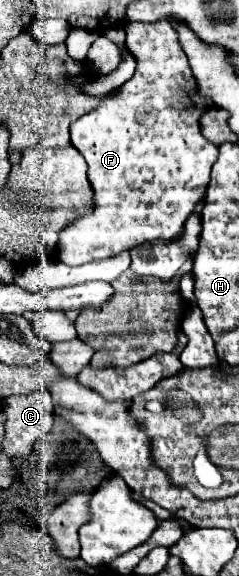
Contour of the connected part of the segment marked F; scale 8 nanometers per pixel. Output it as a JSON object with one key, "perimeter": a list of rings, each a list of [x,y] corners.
{"perimeter":[[[131,22],[131,26],[125,26],[125,32],[129,52],[137,58],[133,78],[121,86],[121,96],[117,100],[103,102],[91,110],[91,114],[71,124],[71,144],[89,166],[89,182],[95,190],[97,208],[93,214],[75,220],[61,232],[57,258],[67,266],[111,258],[155,238],[173,240],[183,230],[185,220],[195,212],[195,206],[205,198],[209,174],[217,160],[217,146],[199,132],[199,118],[211,108],[211,102],[199,98],[187,56],[179,46],[171,22]]]}

